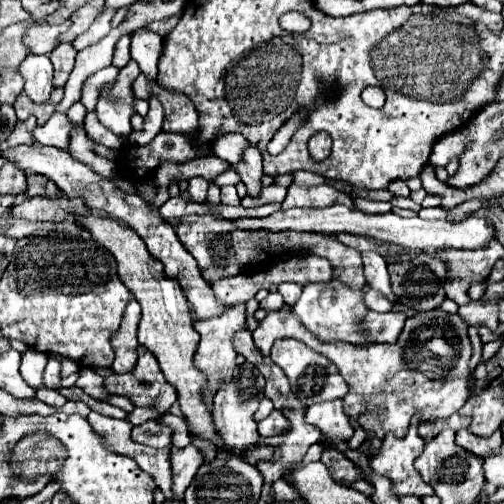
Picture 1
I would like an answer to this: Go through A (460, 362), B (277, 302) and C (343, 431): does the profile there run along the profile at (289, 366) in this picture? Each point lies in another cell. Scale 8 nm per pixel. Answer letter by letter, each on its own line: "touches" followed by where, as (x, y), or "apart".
A: touches (319, 354)
B: apart
C: touches (323, 401)

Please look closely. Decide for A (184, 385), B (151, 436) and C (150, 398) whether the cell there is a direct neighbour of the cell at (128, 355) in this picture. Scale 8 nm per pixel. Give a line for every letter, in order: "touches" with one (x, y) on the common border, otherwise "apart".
A: touches (139, 319)
B: apart
C: touches (133, 367)

